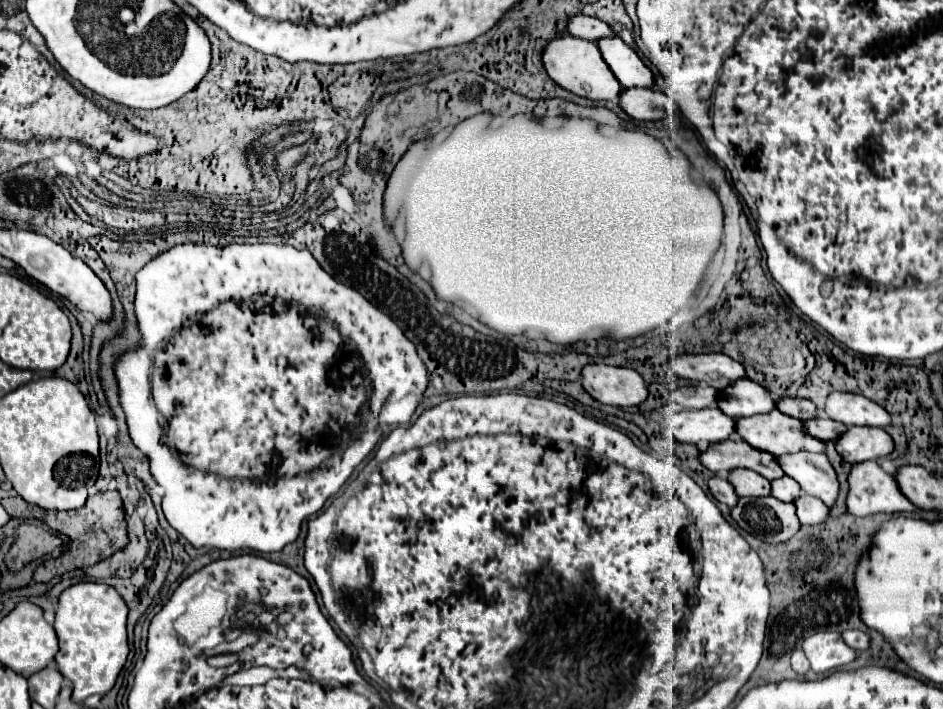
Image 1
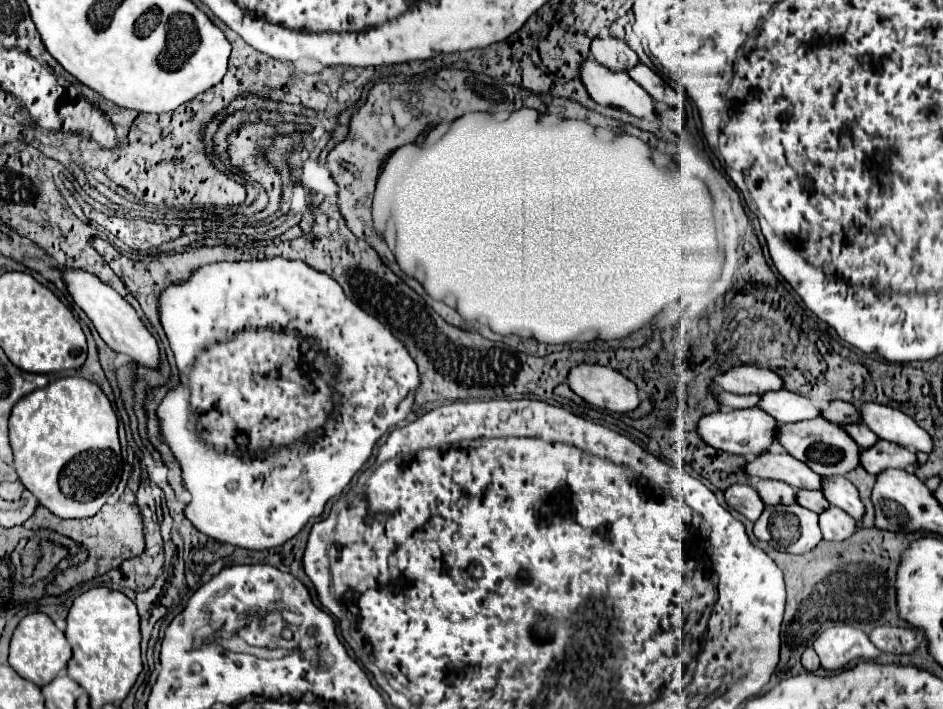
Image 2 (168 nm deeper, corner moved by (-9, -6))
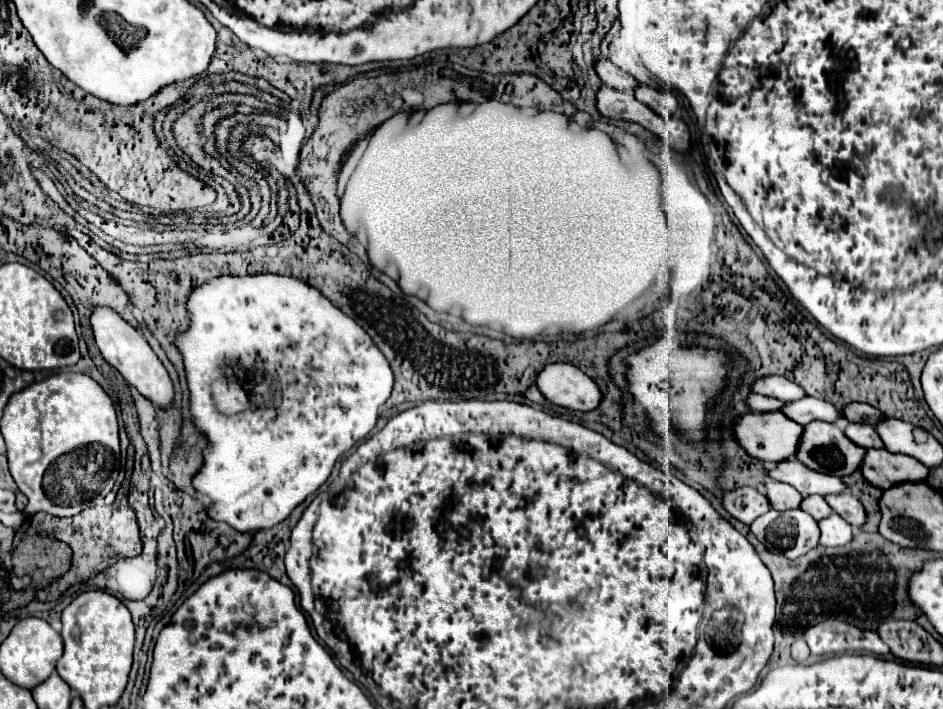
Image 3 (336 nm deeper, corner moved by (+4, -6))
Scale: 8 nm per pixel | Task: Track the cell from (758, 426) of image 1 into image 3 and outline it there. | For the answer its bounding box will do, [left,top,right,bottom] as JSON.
[796,420,864,476]

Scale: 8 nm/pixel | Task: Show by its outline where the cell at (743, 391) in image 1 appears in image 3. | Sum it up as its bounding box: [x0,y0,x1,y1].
[780,396,840,424]

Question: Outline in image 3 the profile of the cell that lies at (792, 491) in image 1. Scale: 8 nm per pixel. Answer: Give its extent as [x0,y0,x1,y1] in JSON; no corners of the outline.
[800,496,832,520]

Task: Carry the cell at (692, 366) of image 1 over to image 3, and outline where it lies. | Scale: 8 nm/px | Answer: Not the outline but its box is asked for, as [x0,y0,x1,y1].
[750,374,804,402]

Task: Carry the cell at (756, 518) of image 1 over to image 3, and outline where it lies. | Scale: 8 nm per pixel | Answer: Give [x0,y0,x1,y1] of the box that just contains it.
[750,510,820,560]

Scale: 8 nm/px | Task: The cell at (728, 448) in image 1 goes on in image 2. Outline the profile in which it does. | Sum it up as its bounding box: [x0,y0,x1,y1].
[745,452,823,490]

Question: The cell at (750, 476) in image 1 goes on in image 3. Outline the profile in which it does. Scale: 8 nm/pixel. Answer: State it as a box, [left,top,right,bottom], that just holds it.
[766,480,802,510]

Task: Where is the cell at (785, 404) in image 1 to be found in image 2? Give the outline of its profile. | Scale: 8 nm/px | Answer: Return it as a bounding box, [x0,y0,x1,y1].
[823,400,861,424]

